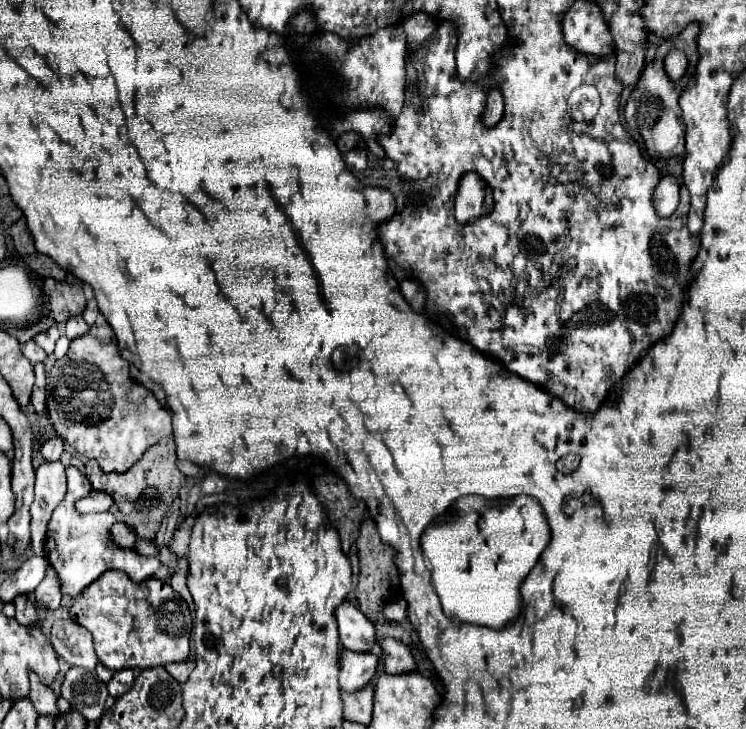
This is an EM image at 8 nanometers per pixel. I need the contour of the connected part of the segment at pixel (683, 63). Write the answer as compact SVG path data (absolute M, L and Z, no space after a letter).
M670 50L668 56L664 58L664 68L666 68L666 74L670 74L670 78L680 80L688 68L686 54L682 54L680 50Z

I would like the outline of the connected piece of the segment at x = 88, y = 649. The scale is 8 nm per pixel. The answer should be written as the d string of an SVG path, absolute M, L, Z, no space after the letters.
M56 620L50 632L50 642L60 658L70 666L94 670L98 658L92 648L92 634L74 620Z

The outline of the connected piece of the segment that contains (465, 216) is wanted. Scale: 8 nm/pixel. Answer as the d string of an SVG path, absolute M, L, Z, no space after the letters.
M475 172L462 176L454 200L454 216L458 224L468 224L480 218L485 188L486 183Z

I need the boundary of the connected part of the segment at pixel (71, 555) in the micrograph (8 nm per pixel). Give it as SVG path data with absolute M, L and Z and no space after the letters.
M68 466L66 472L68 472L68 494L58 504L58 508L54 510L54 514L50 518L50 524L46 530L46 544L44 544L50 566L54 568L56 576L58 576L62 594L72 596L72 598L78 596L86 586L90 586L100 574L104 574L108 570L122 570L134 582L144 582L144 580L152 578L156 574L156 570L162 566L160 560L142 556L136 550L116 546L110 538L110 528L116 522L116 518L110 510L102 512L102 514L84 514L84 516L74 510L74 502L78 498L82 498L82 494L86 494L92 486L78 468Z

